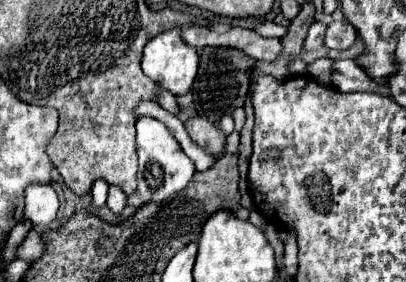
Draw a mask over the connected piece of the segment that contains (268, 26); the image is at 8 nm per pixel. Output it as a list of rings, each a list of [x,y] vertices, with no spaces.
[[[259,21],[258,24],[255,24],[253,32],[256,32],[263,37],[282,38],[287,34],[287,28],[283,28],[283,26],[278,25],[275,22]]]

